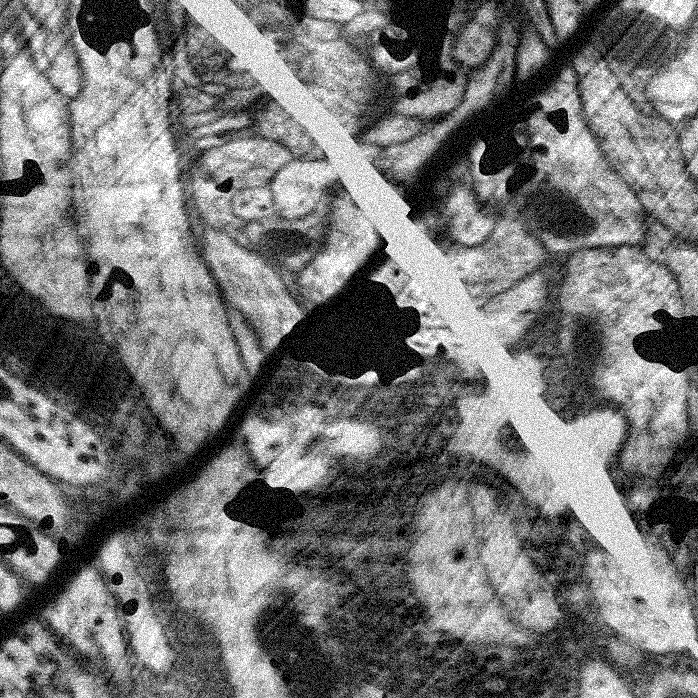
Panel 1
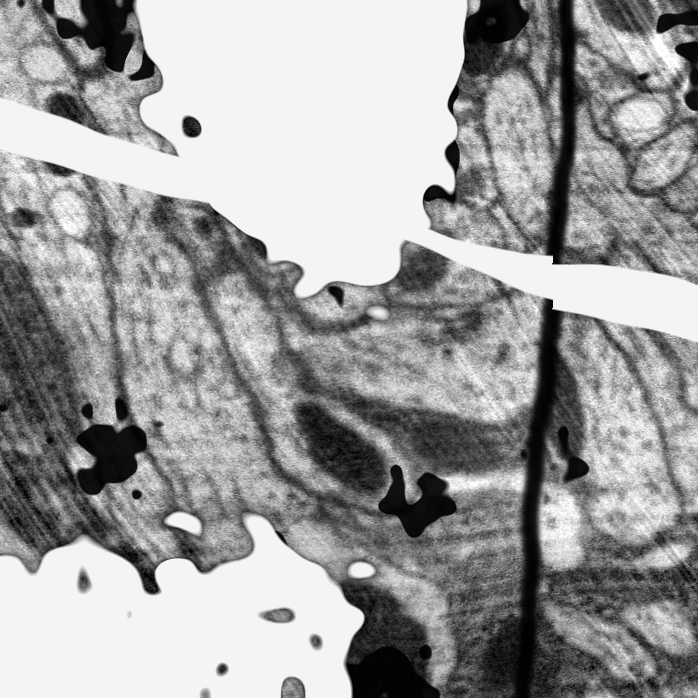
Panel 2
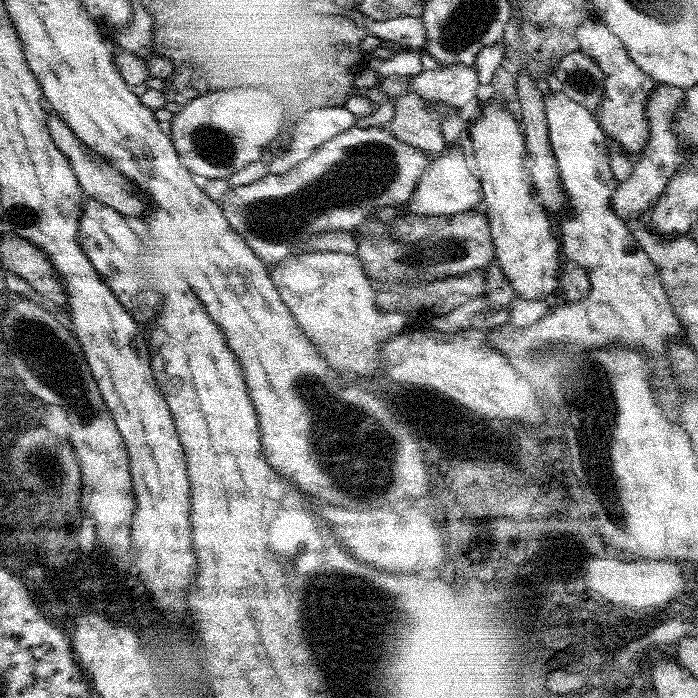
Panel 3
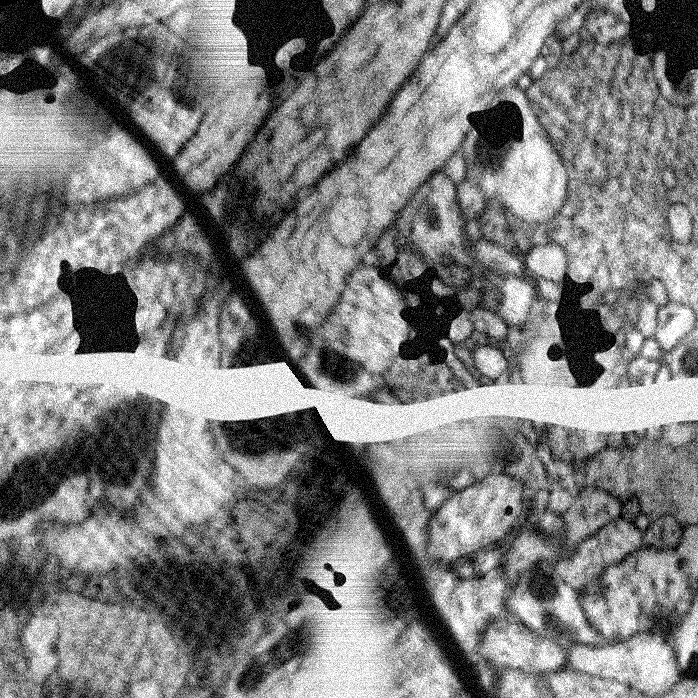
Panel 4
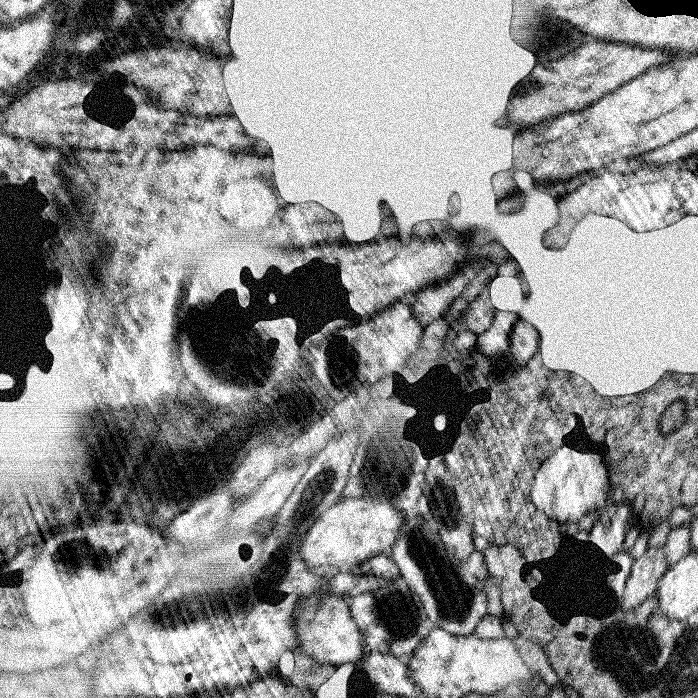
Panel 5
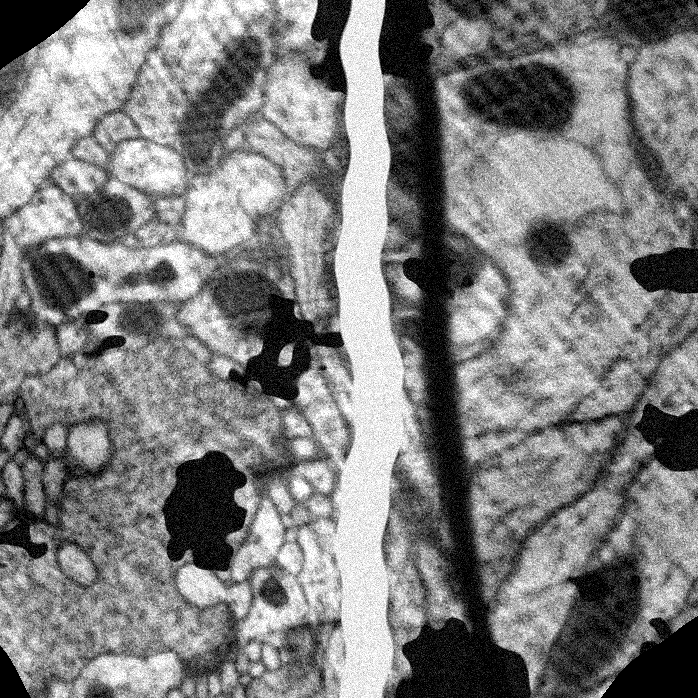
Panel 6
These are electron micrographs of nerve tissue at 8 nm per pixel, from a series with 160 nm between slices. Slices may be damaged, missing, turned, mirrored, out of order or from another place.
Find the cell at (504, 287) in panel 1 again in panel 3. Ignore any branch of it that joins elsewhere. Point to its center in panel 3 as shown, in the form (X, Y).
(466, 245)

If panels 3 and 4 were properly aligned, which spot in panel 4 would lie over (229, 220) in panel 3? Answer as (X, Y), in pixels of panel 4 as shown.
(414, 201)

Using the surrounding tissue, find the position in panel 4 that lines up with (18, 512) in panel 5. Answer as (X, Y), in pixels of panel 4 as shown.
(169, 681)

